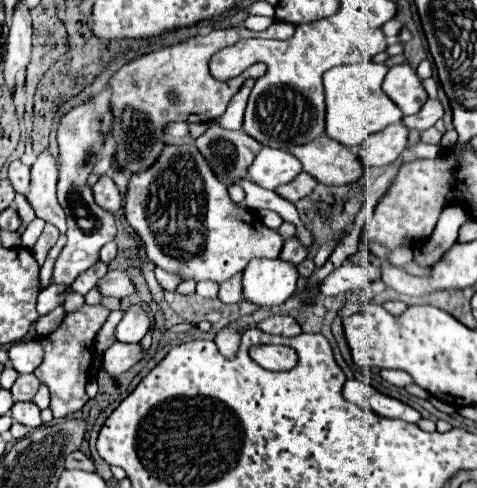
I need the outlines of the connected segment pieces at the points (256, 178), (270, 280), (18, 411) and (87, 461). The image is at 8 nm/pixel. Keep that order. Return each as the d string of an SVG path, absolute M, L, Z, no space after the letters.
M265 146L249 168L249 180L263 188L275 190L277 186L293 180L299 172L301 164L293 154Z
M279 258L251 260L243 270L243 298L257 306L279 306L293 296L297 268Z
M15 402L11 408L11 418L27 428L41 426L41 410L33 402Z
M77 450L77 452L73 452L73 454L69 454L69 456L65 458L65 468L67 468L67 470L85 470L85 472L95 472L95 466L93 466L91 458L85 456L81 450Z

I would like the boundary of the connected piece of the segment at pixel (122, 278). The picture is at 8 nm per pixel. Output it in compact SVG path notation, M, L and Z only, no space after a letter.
M109 270L99 282L97 288L101 296L115 296L115 298L127 298L135 294L133 282L123 270Z

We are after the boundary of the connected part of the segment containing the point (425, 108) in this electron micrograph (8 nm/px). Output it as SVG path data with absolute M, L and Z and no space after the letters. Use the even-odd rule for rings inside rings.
M427 100L417 114L405 116L401 122L403 122L403 126L409 128L409 130L419 130L419 132L423 132L423 130L431 128L441 116L443 116L443 106L441 106L441 102L439 102L439 100Z

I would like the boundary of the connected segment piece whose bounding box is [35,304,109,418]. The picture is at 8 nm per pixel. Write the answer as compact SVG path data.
M87 306L75 314L67 314L63 324L49 336L43 338L43 350L45 350L45 360L43 364L35 370L35 376L49 386L51 390L51 412L53 418L65 418L71 416L73 412L81 410L89 396L85 394L85 384L91 368L91 358L93 358L93 338L101 330L109 316L109 310L103 306Z

